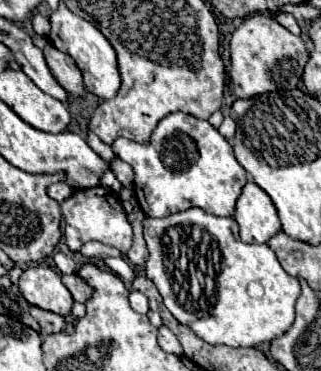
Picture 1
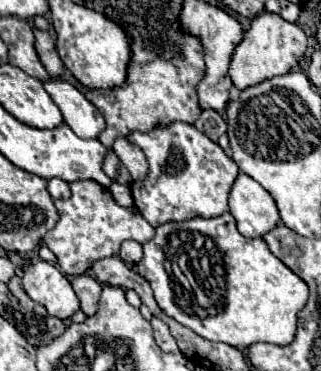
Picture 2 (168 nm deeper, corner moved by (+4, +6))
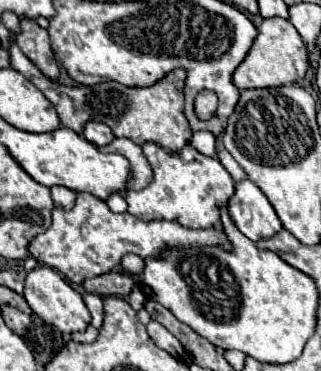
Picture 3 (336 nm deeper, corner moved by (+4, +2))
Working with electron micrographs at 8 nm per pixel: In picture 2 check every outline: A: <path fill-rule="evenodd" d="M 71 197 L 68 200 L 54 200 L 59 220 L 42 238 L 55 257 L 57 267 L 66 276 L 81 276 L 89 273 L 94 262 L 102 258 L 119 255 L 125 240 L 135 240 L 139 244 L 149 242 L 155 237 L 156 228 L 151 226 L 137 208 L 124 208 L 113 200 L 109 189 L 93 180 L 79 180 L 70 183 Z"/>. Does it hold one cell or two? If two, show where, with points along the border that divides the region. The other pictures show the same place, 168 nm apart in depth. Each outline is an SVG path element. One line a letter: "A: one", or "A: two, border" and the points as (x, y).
A: one

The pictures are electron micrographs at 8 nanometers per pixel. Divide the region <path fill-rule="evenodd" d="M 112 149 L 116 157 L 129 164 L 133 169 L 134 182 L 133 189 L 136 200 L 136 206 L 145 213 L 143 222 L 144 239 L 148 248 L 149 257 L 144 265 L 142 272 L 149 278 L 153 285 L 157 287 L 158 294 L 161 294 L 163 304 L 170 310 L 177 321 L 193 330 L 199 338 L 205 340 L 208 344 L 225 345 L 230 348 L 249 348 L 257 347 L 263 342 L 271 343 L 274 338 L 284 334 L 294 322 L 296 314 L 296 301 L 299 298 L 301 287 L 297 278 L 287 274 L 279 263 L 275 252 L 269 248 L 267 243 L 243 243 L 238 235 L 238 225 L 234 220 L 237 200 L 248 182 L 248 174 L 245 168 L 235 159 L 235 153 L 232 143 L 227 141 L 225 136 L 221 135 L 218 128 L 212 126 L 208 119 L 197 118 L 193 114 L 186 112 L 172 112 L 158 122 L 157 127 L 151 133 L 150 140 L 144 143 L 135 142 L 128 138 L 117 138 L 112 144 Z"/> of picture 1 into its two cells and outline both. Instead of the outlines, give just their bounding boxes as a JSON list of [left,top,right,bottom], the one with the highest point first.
[[112,112,249,218],[143,207,301,347]]

